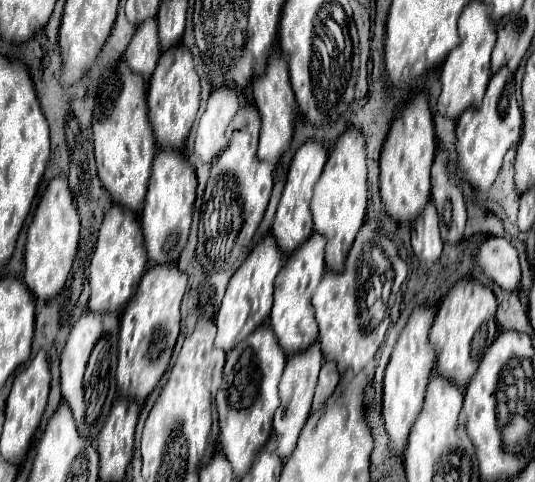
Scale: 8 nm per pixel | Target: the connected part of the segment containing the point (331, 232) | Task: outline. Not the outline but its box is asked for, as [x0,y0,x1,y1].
[312,129,366,271]

